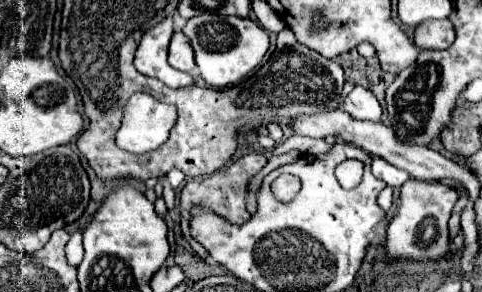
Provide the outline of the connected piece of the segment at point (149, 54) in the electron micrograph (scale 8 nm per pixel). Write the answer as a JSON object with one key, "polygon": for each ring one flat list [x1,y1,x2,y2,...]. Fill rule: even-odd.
{"polygon":[[171,18,157,24,149,32,145,32,145,36,135,52,135,68,141,70,145,76,161,80,169,88,195,86,195,78,189,72,175,70,167,62,167,44,169,44,171,36,173,36]]}

